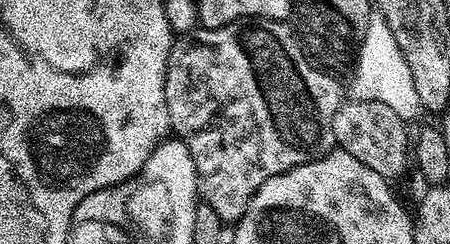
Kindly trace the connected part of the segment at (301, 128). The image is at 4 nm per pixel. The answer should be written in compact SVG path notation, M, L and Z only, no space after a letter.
M252 19L229 23L223 27L204 27L179 34L168 53L168 69L164 77L164 101L168 105L170 130L184 145L188 145L188 153L192 153L192 165L196 165L198 178L198 198L203 203L212 205L216 217L220 217L223 224L234 225L244 217L250 204L250 198L258 192L260 185L296 165L304 165L308 161L316 161L330 151L335 150L336 144L332 133L332 121L340 114L338 107L342 103L344 87L337 83L333 74L327 73L321 66L315 65L308 58L295 32L286 28L285 22L276 19Z

